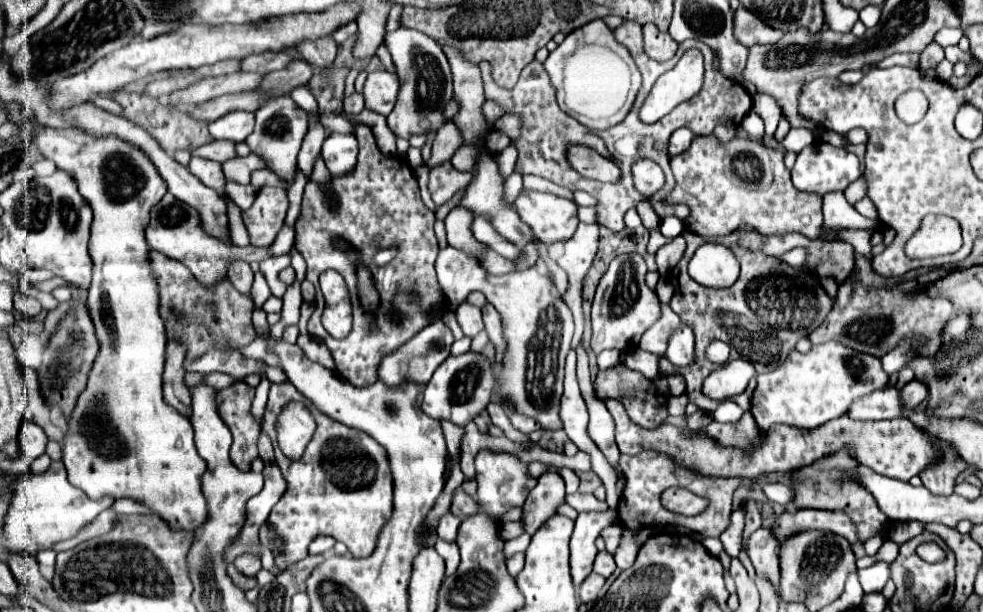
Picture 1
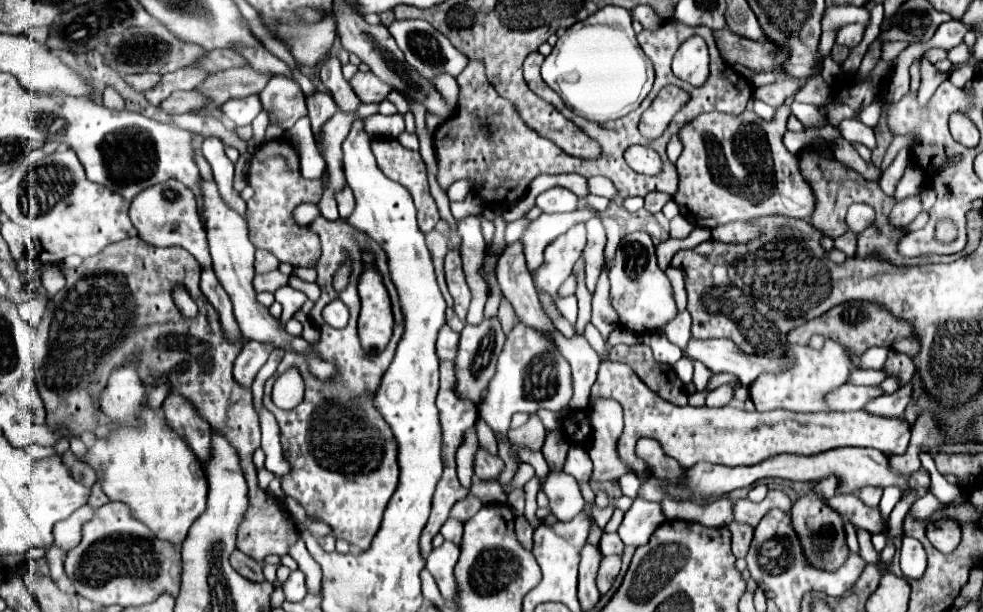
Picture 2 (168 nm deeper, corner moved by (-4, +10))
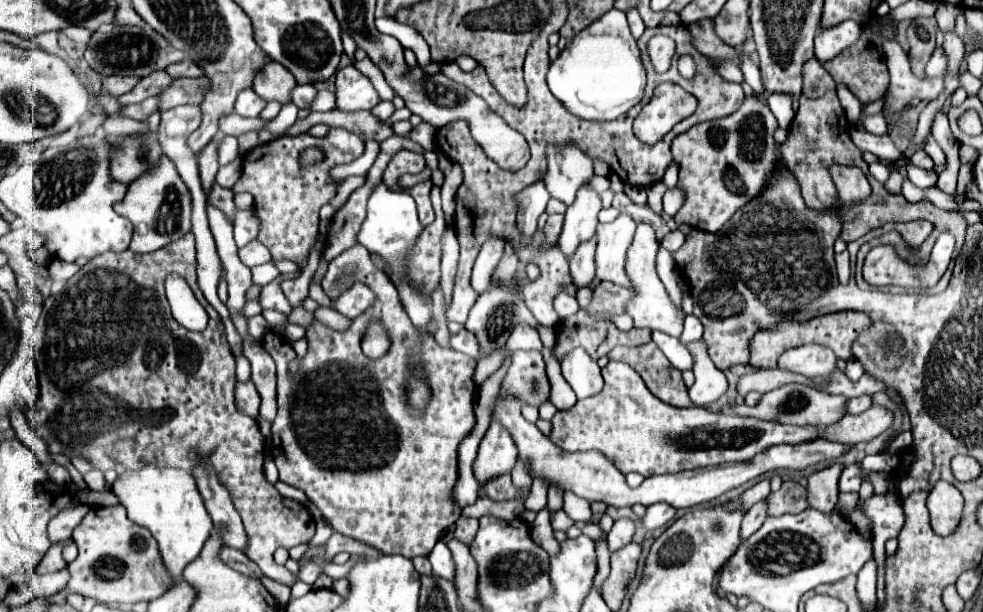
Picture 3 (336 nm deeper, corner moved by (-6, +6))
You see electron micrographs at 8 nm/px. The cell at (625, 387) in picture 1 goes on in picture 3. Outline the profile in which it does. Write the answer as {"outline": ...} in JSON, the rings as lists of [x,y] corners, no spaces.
{"outline":[[[655,342],[637,346],[637,348],[627,348],[627,346],[617,346],[609,352],[609,360],[619,360],[627,362],[633,366],[647,388],[663,402],[679,408],[689,408],[693,406],[687,386],[683,384],[681,372],[671,366],[671,362],[663,356],[663,352],[657,348]]]}

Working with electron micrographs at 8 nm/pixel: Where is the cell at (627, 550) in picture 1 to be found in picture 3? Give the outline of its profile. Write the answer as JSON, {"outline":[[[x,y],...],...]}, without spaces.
{"outline":[[[659,502],[659,504],[651,504],[641,520],[643,520],[643,528],[647,532],[653,532],[665,526],[667,522],[671,522],[671,518],[675,518],[675,508],[665,502]]]}

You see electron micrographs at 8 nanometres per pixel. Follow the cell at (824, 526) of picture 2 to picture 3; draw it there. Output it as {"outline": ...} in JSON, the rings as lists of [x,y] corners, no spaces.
{"outline":[[[833,464],[833,466],[829,466],[821,472],[815,472],[807,478],[809,480],[809,486],[807,486],[809,508],[821,510],[823,514],[831,514],[835,510],[837,496],[839,496],[837,480],[839,480],[841,470],[843,468],[839,464]]]}

